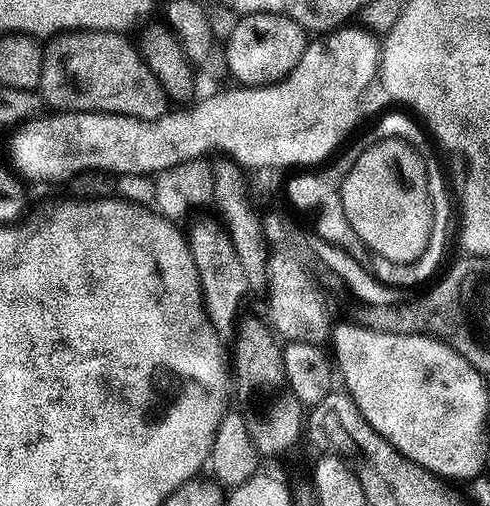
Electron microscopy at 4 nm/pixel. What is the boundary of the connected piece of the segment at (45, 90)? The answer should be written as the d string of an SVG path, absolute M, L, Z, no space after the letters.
M75 29L48 38L39 92L46 106L70 113L118 113L139 119L162 117L167 98L138 46L117 31Z

